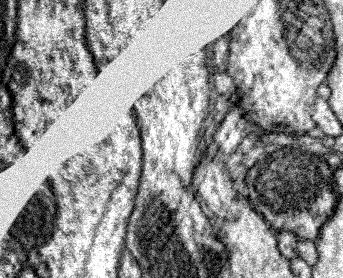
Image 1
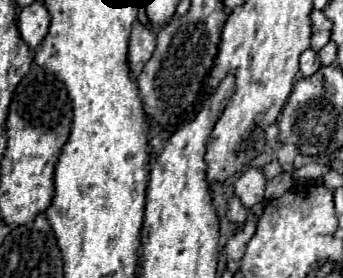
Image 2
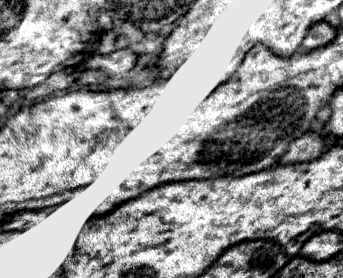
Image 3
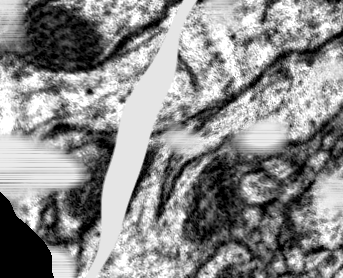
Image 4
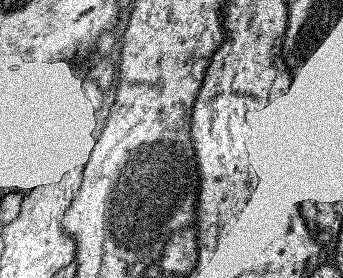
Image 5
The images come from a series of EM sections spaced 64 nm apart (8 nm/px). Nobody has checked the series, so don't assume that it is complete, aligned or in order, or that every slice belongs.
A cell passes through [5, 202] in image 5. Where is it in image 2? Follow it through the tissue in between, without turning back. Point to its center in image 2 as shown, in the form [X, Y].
[309, 63]

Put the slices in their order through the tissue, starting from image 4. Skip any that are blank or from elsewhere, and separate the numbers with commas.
4, 2, 1, 3, 5

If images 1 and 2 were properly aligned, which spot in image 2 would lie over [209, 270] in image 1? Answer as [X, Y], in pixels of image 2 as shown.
[230, 44]

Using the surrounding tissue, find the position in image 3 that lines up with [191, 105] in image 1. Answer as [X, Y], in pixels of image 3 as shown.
[92, 114]

